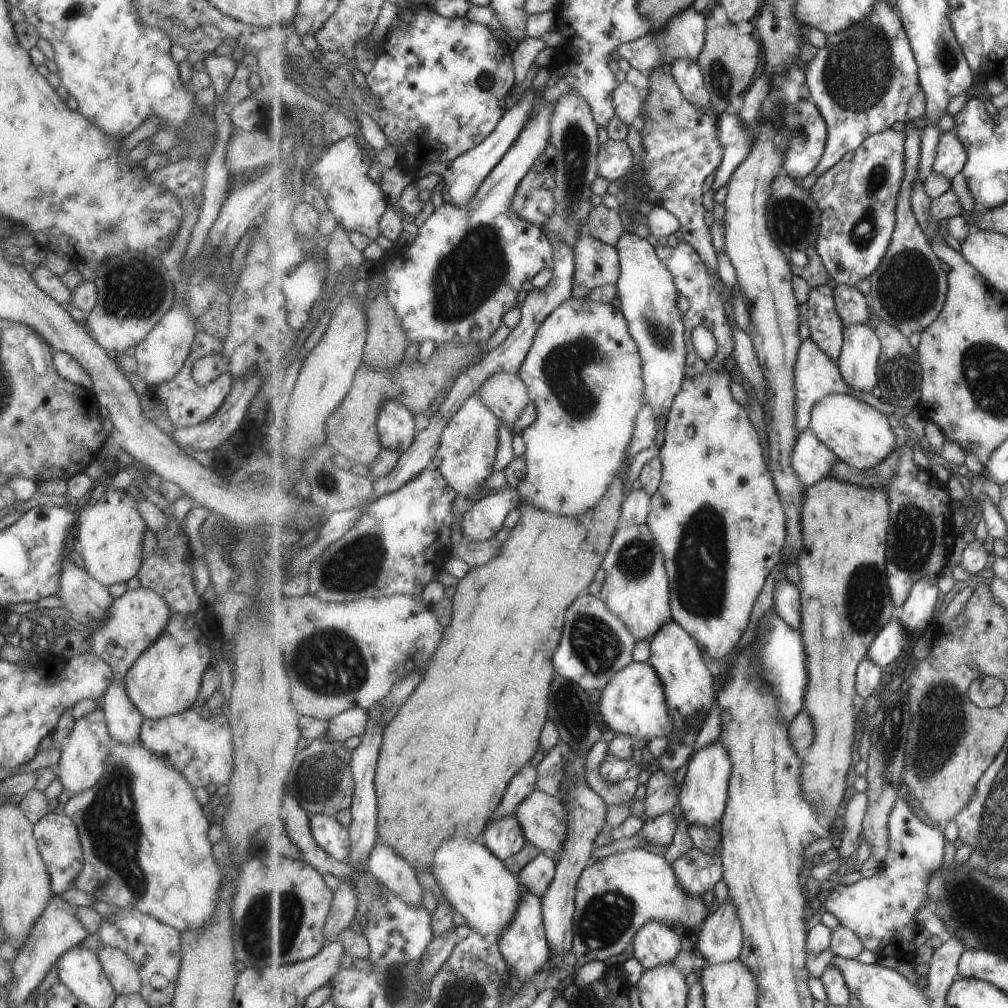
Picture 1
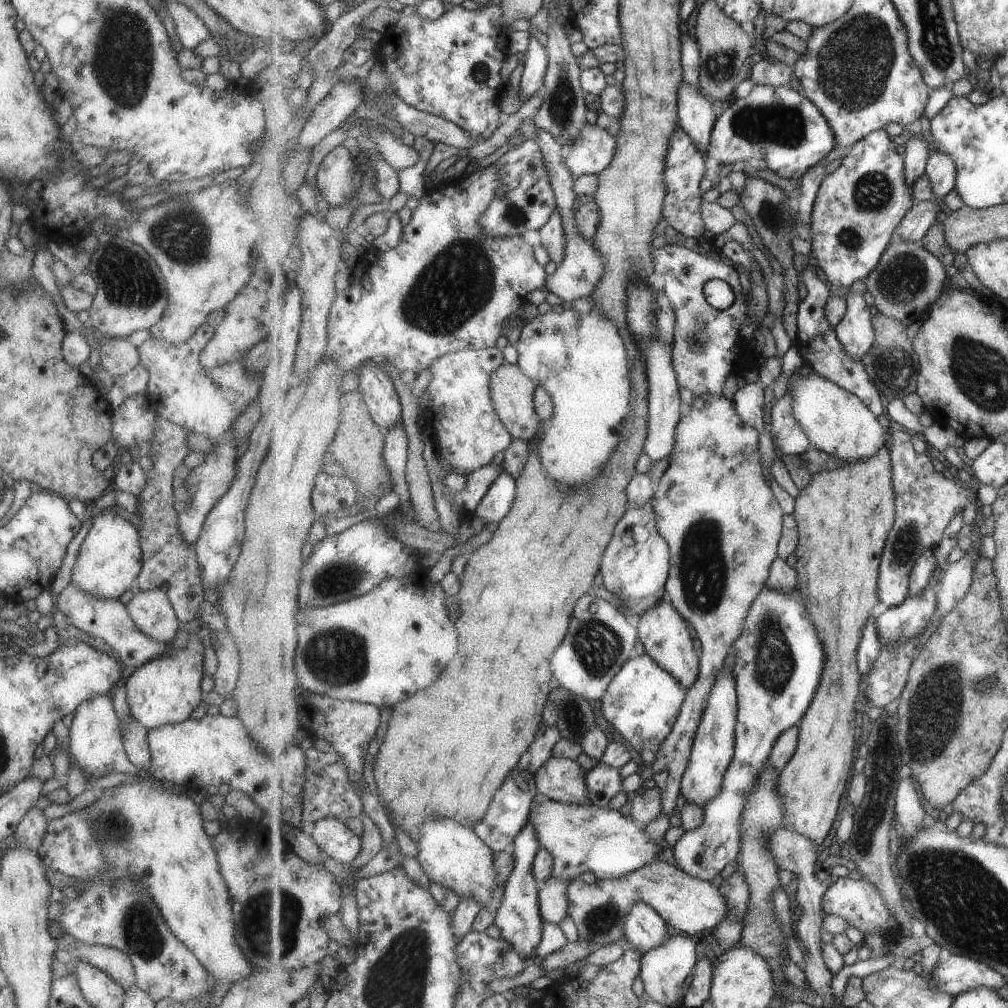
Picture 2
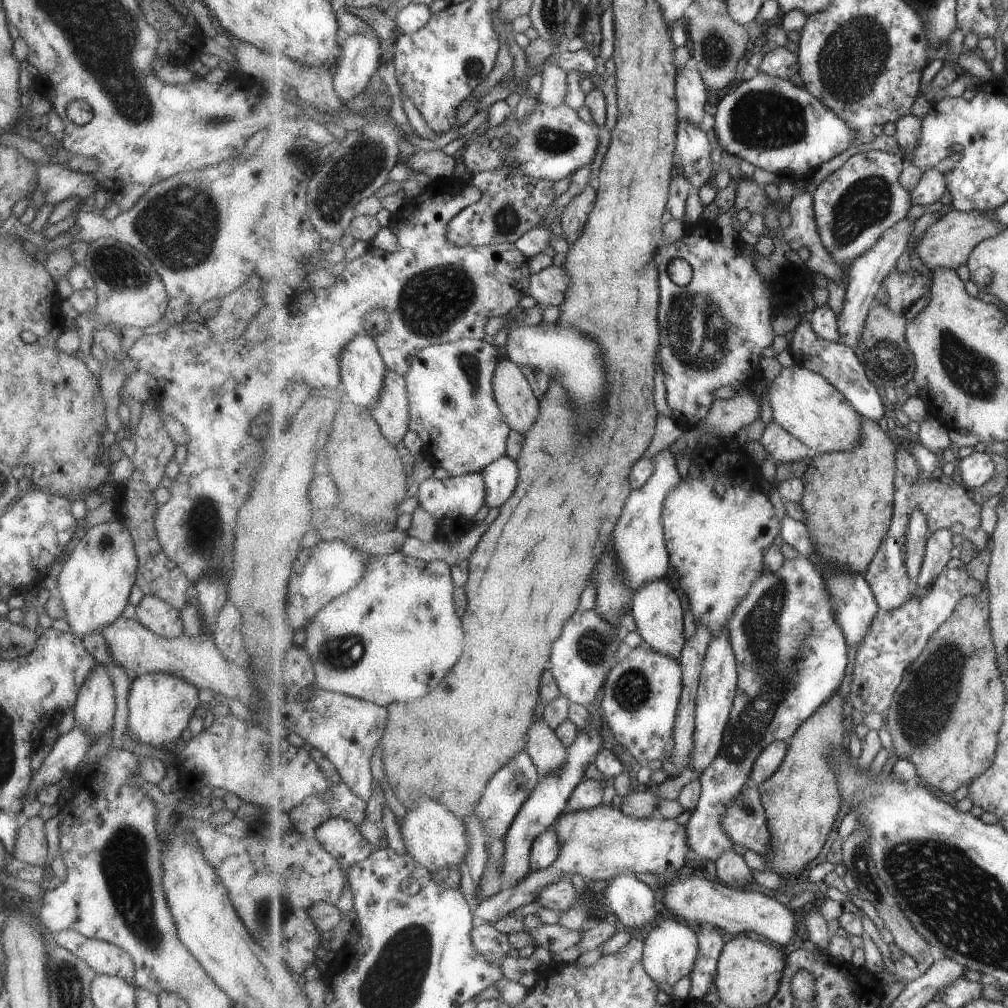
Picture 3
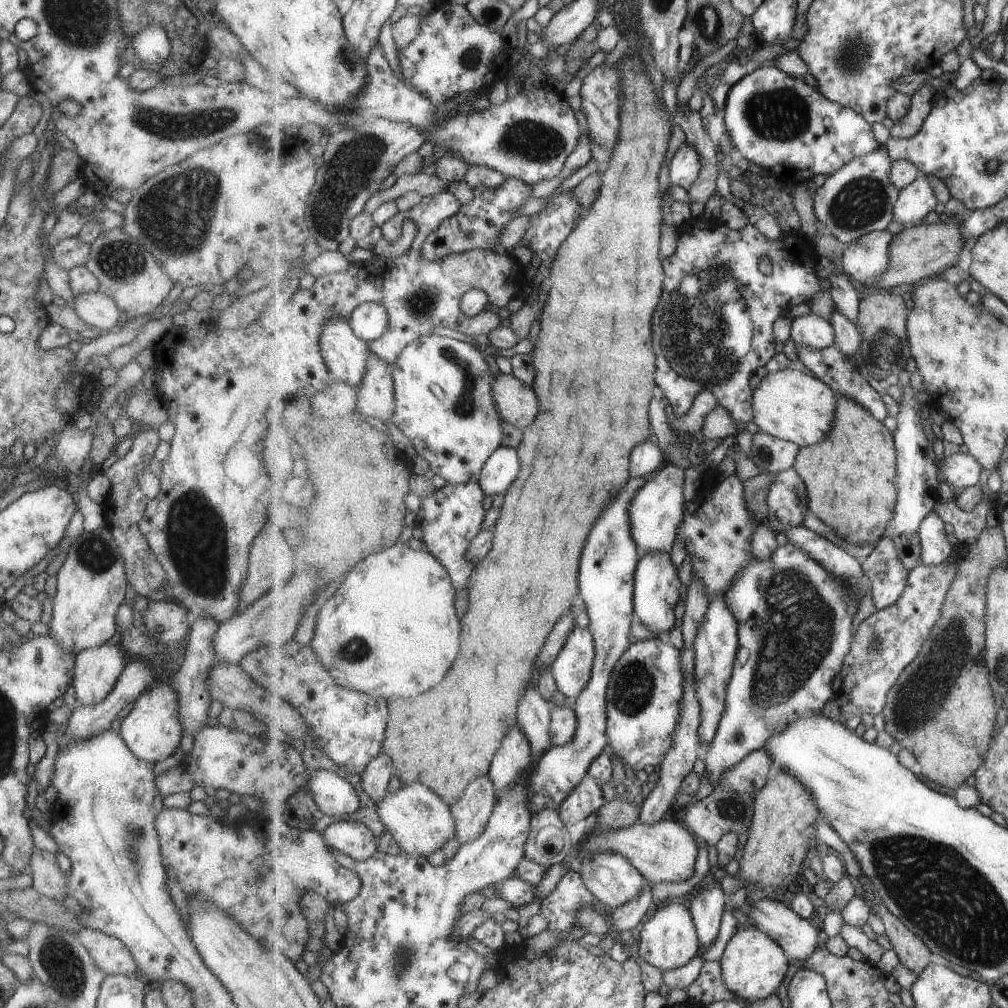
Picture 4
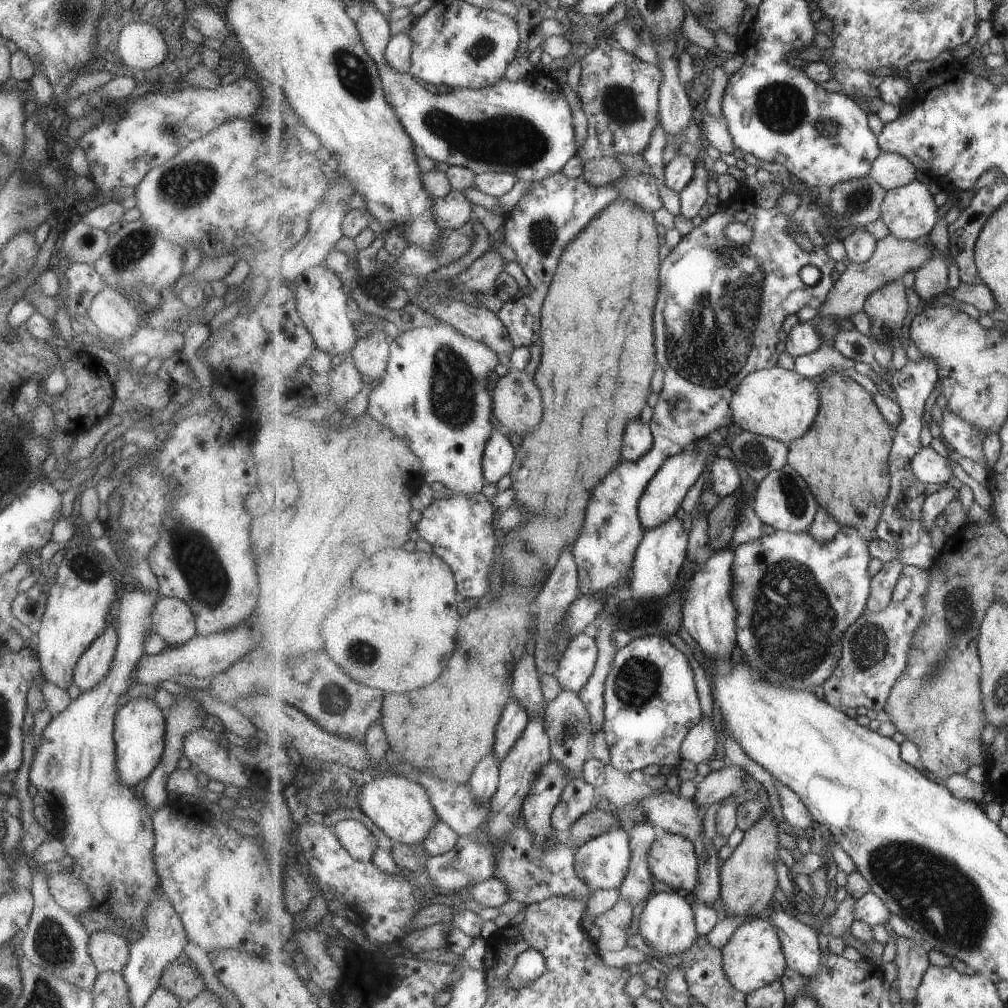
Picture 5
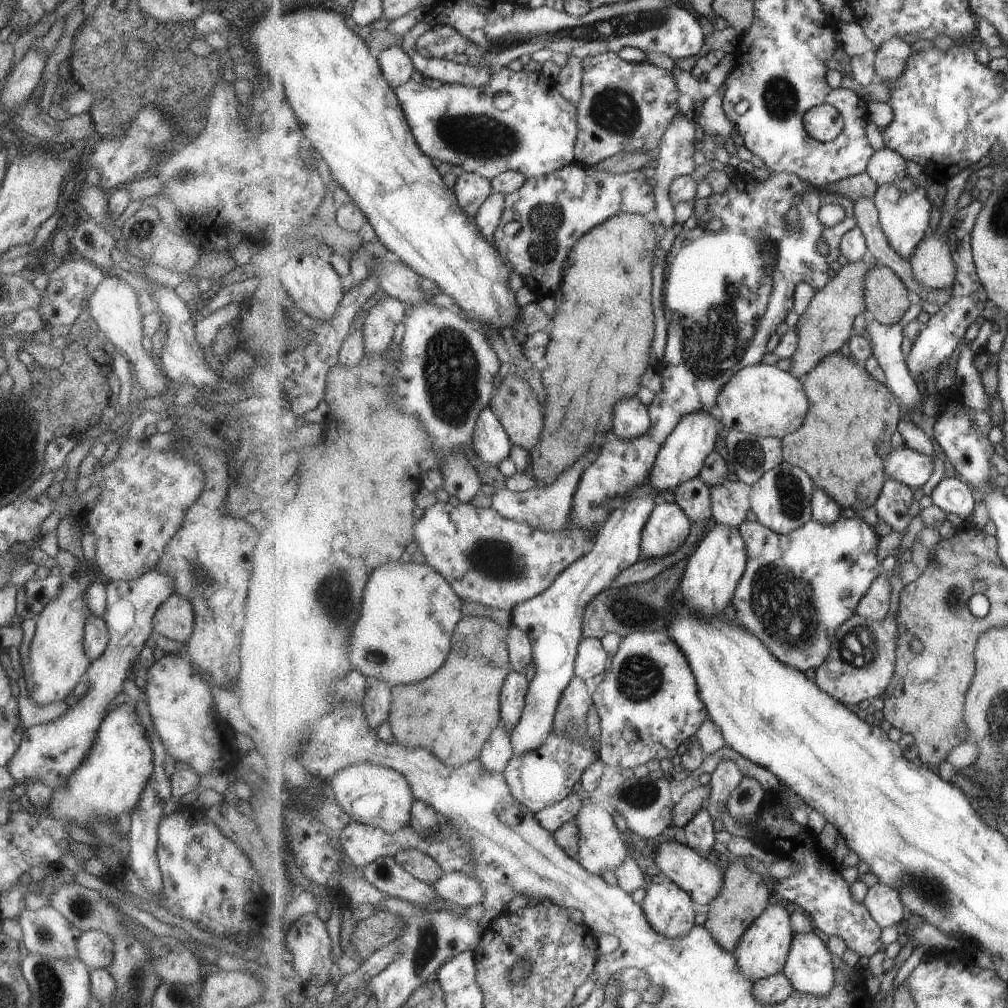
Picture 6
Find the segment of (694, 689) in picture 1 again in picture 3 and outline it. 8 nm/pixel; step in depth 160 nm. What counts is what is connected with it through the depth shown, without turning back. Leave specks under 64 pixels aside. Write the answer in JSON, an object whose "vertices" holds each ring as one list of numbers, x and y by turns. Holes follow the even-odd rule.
{"vertices":[[659,579,645,585,634,594,632,611,634,612,643,644,671,658,680,660,683,649,686,648,686,629,683,622,683,604,679,598,680,592,667,579]]}

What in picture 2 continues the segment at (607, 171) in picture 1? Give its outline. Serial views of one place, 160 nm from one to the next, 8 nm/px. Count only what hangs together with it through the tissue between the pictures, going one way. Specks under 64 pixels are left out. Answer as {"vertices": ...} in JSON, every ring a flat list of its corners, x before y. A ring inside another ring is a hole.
{"vertices":[[587,124,562,161,574,176,600,175,614,161,617,152,617,137,597,125]]}

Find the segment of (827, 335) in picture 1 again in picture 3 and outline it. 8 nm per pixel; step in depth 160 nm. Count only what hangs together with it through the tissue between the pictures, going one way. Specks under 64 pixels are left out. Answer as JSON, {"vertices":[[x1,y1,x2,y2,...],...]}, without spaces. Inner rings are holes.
{"vertices":[[808,315,799,317,799,321,799,324,794,329,789,348,795,363,822,374,847,397,847,400,851,402,863,417,869,417,874,421,883,418,883,416,887,417,885,404,883,404,877,388,871,384,869,375,865,372,863,364,858,359,854,347,821,338,814,331,813,323]]}

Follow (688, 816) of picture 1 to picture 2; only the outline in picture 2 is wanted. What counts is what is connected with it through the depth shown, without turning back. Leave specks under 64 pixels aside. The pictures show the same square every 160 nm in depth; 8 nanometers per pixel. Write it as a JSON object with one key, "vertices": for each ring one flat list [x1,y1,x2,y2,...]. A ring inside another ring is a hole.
{"vertices":[[720,670,703,713,702,724,693,743,692,755,684,777,682,794,687,802,705,807,706,804,722,792,726,772,734,760,736,751,736,728,738,725,738,690,734,672]]}

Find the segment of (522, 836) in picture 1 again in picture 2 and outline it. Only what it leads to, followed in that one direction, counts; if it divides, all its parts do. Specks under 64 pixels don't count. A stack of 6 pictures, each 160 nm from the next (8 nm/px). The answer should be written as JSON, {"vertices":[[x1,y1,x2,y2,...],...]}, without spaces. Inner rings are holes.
{"vertices":[[513,770,505,784,495,793,490,809,487,810,483,820,478,822,473,828,474,831,495,853,503,852,505,849,510,850,518,834,522,832,525,825,529,822,532,802,538,795,539,790,536,785,535,775,529,773,518,773,515,775]]}

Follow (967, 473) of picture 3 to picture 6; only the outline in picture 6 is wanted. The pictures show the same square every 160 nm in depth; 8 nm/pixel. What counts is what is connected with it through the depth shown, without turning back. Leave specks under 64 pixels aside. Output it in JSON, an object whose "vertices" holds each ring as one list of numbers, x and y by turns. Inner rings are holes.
{"vertices":[[903,444,894,447,891,454,885,458,885,472,887,479,895,478,903,484,918,489,923,486,933,474,933,458]]}

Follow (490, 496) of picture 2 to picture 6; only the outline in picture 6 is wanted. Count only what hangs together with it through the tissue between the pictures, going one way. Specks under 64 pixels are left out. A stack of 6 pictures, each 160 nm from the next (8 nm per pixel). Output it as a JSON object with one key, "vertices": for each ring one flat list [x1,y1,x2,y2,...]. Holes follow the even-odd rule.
{"vertices":[[492,404,483,408,479,414,475,426,473,446,479,454,479,458,487,464,499,466,511,454,511,438,501,423,499,416,495,414]]}

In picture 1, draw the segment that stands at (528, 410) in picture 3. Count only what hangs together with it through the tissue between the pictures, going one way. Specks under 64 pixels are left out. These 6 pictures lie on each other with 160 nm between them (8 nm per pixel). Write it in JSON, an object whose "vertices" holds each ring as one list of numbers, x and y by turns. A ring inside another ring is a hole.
{"vertices":[[498,372,479,390,485,404,514,432,515,421,531,402,527,383,517,374]]}

